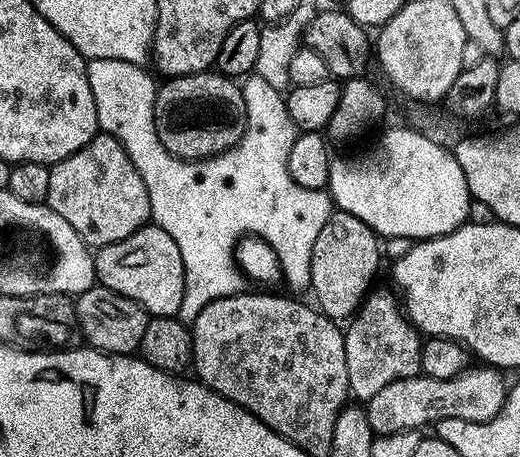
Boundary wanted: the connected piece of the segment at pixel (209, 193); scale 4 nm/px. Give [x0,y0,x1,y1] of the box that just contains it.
[87,59,334,321]

